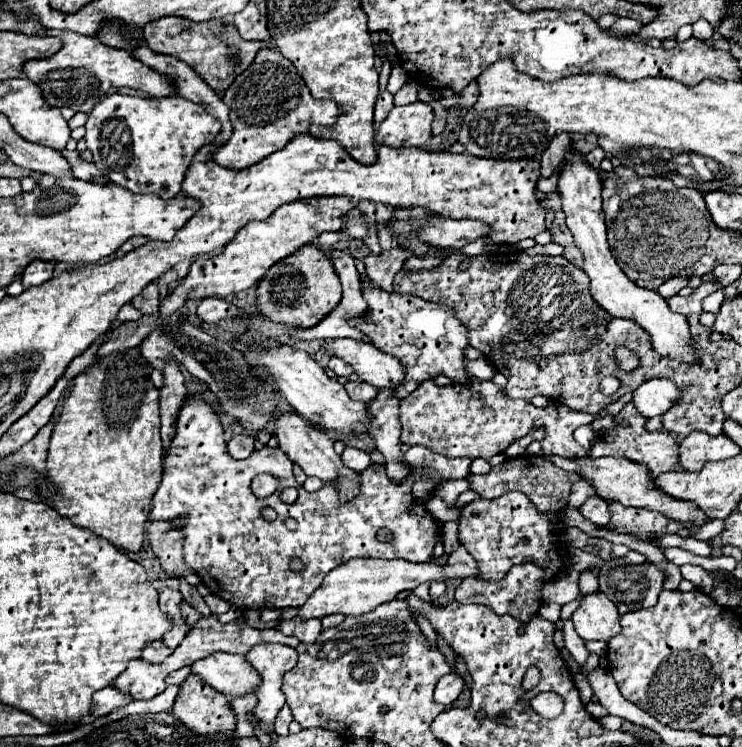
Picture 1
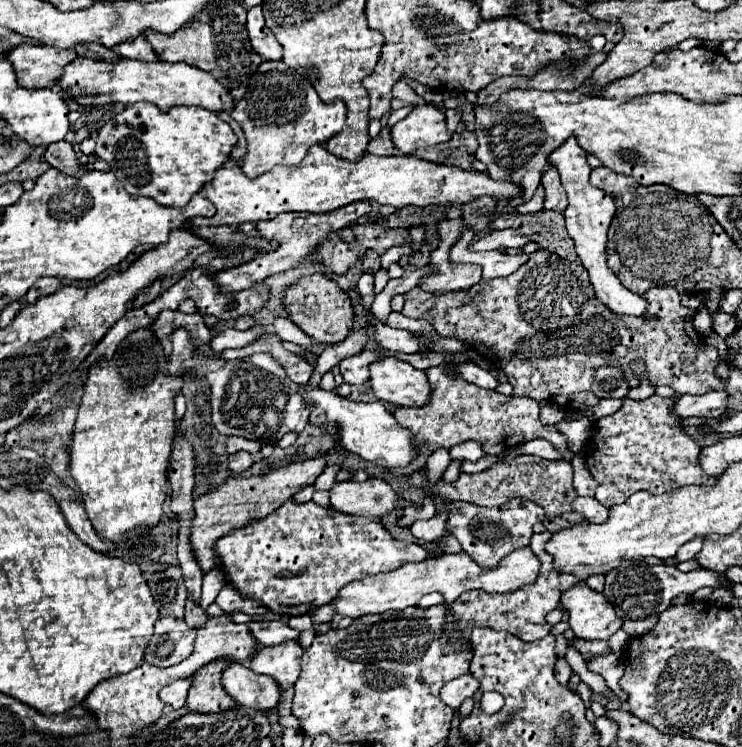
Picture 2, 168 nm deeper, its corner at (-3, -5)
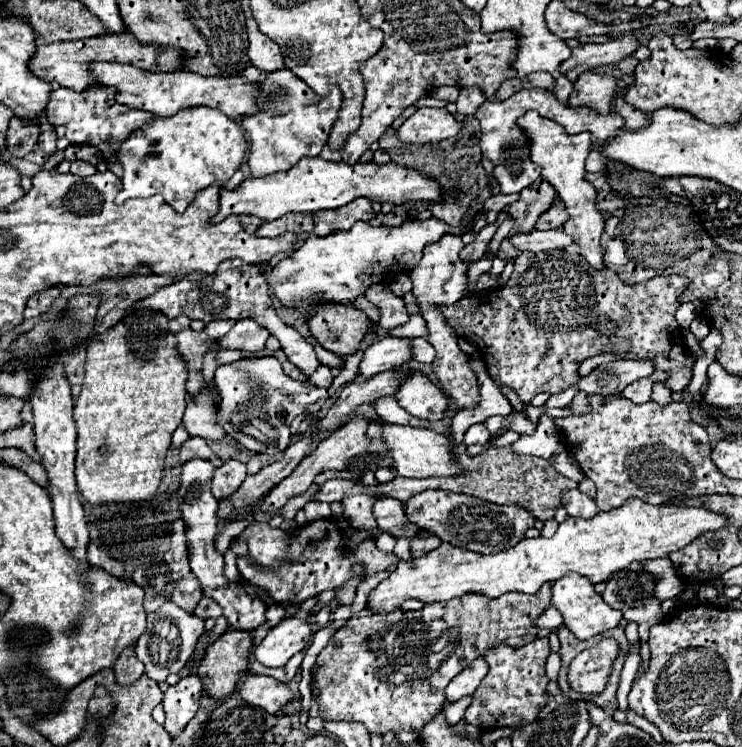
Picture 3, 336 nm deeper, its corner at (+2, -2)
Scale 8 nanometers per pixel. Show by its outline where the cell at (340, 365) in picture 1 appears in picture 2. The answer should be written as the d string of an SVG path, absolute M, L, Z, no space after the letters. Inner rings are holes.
M364 350L358 356L346 358L344 362L340 362L340 372L344 376L344 382L356 384L356 386L368 382L368 366L370 366L370 362L378 362L380 358L382 356L376 350Z

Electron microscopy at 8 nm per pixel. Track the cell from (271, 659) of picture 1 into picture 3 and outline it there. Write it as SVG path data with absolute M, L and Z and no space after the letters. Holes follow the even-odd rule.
M283 619L269 629L267 637L257 645L255 659L265 667L285 667L285 663L309 643L313 629L307 621Z

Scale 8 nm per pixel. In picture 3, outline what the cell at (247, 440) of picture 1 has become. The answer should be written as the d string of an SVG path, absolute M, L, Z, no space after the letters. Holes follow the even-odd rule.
M227 459L221 467L215 469L215 475L213 475L215 499L225 499L233 495L241 487L245 477L247 477L245 463L241 463L239 459Z

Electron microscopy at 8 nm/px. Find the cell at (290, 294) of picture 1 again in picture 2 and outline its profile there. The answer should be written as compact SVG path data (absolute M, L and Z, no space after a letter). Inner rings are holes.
M312 274L302 278L298 284L290 286L284 292L284 302L288 310L288 318L310 338L314 338L320 344L338 344L342 342L352 326L354 326L354 306L346 292L338 288L334 280L328 280L322 274Z

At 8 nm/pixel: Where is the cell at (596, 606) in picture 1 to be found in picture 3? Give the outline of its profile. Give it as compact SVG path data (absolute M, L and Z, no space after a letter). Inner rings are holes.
M571 573L571 575L565 575L565 577L557 579L557 581L553 583L551 593L553 593L551 605L553 605L555 609L559 609L559 613L563 615L565 627L567 627L577 639L591 639L591 637L603 633L603 631L607 631L607 629L617 627L619 621L621 621L621 613L615 611L615 609L611 609L611 607L601 599L601 595L595 593L593 583L591 583L587 577L583 577L583 575Z

